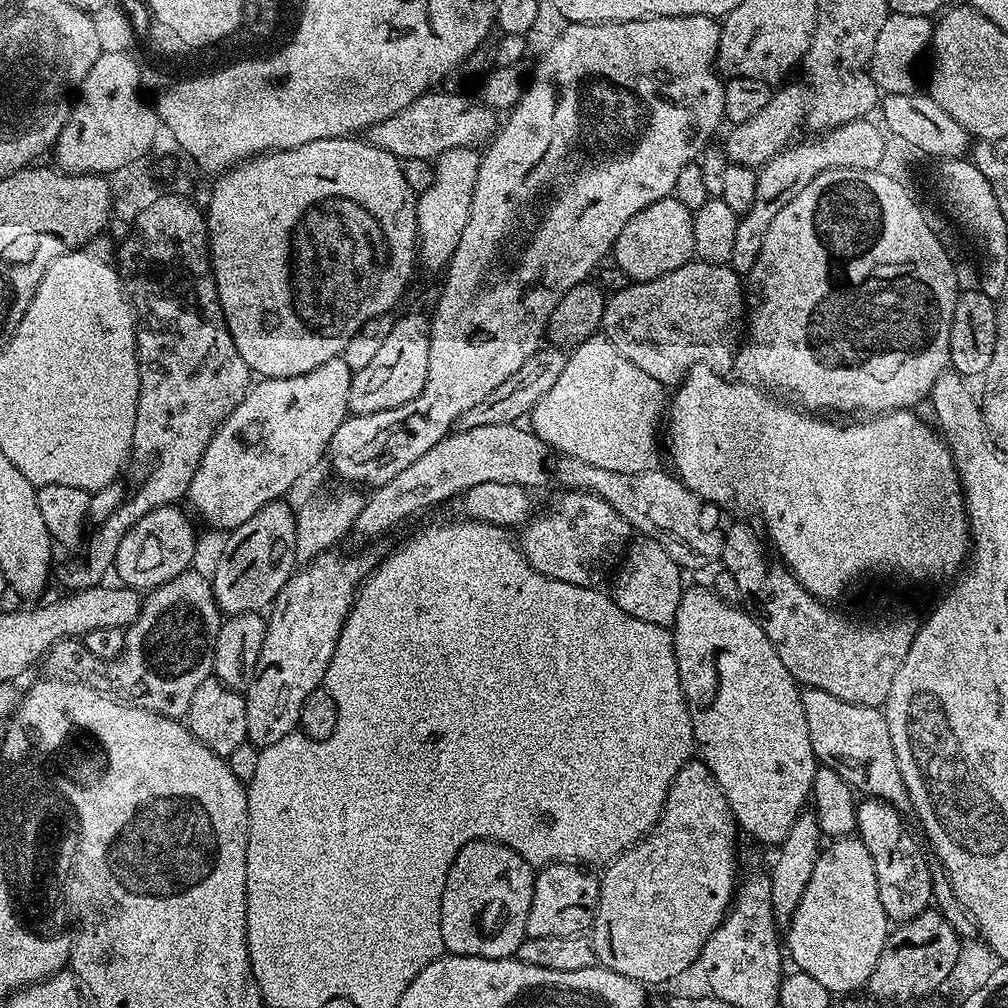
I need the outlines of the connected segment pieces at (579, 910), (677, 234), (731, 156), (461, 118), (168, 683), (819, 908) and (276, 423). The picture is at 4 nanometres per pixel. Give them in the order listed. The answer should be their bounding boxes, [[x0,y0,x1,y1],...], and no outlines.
[[526,862,600,938],[610,196,696,282],[722,83,809,170],[366,90,498,161],[50,570,222,717],[786,838,890,994],[186,355,350,530]]

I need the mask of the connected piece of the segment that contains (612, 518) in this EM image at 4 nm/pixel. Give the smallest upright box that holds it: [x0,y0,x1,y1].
[518,490,633,588]

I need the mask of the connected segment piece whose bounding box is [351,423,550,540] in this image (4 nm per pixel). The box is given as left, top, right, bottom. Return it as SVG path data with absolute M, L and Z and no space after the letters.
M510 423L477 426L461 432L449 431L437 444L430 446L422 458L394 474L390 482L377 484L367 493L362 514L358 514L351 535L360 540L376 540L407 516L423 508L432 508L443 500L448 502L459 498L470 486L478 486L482 482L520 484L529 490L540 487L548 480L550 449L527 427L520 427L519 423Z

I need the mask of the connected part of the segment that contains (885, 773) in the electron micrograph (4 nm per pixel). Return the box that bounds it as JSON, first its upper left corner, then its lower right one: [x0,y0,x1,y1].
[801,688,909,812]

